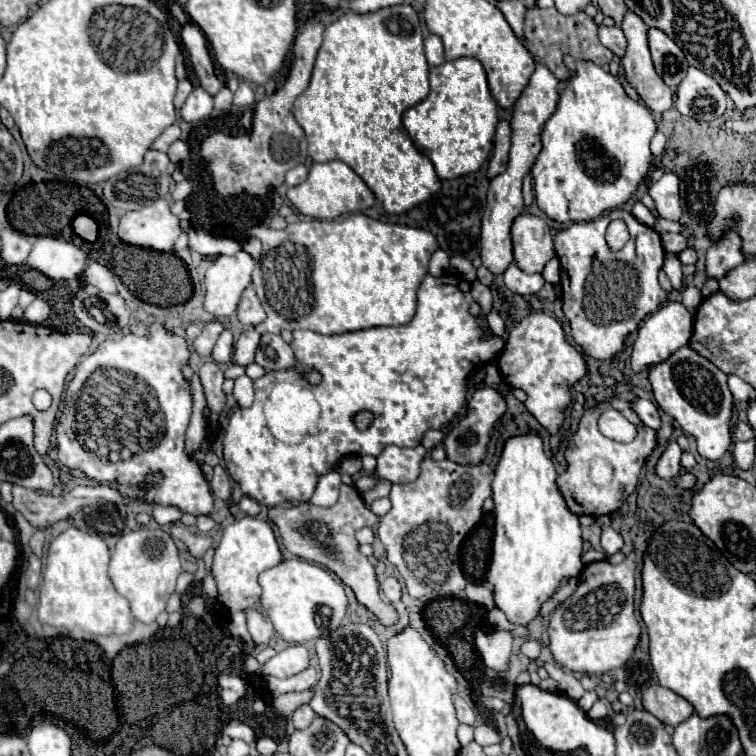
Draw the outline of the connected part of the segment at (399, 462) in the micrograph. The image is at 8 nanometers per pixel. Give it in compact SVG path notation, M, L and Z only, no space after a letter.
M420 444L414 448L386 446L376 456L376 468L372 472L362 472L356 480L356 488L360 492L372 490L380 480L388 480L392 484L408 484L414 482L420 474L420 464L428 450Z

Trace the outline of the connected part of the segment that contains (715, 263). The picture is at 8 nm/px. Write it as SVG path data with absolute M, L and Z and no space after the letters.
M728 228L708 248L706 276L712 276L712 278L720 280L720 276L724 276L724 272L728 272L728 268L734 268L736 264L740 264L740 260L744 260L742 238L738 236L736 228Z

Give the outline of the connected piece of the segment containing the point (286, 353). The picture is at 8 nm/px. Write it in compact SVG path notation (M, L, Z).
M264 334L256 350L256 364L260 364L266 372L288 370L296 366L296 356L294 356L292 346L286 344L282 336Z

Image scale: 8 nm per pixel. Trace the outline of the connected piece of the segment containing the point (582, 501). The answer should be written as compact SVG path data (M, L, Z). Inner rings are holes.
M614 400L610 404L600 404L596 410L586 410L580 420L578 432L572 436L572 440L564 452L564 456L568 460L568 468L556 480L568 508L578 516L582 516L582 514L602 516L602 514L616 512L626 502L626 498L636 490L636 480L642 472L642 466L656 446L658 446L658 432L644 426L640 422L640 418L636 416L636 412L632 412L632 408L628 408L626 400ZM608 408L616 408L618 412L622 412L628 420L632 420L638 426L638 436L632 442L622 444L622 442L616 442L616 440L600 434L598 418Z

